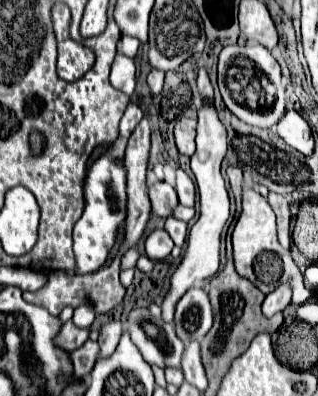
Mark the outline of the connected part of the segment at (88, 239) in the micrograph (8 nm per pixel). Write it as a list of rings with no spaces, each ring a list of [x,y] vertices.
[[[113,144],[87,172],[87,178],[85,178],[85,212],[73,230],[73,236],[75,236],[75,270],[71,274],[75,274],[75,276],[95,272],[105,264],[109,250],[115,244],[115,234],[123,226],[125,204],[127,204],[127,198],[125,198],[127,170],[125,170],[125,166],[119,166],[115,162],[115,160],[123,158],[123,150],[125,150],[125,144],[123,144],[123,148]]]

